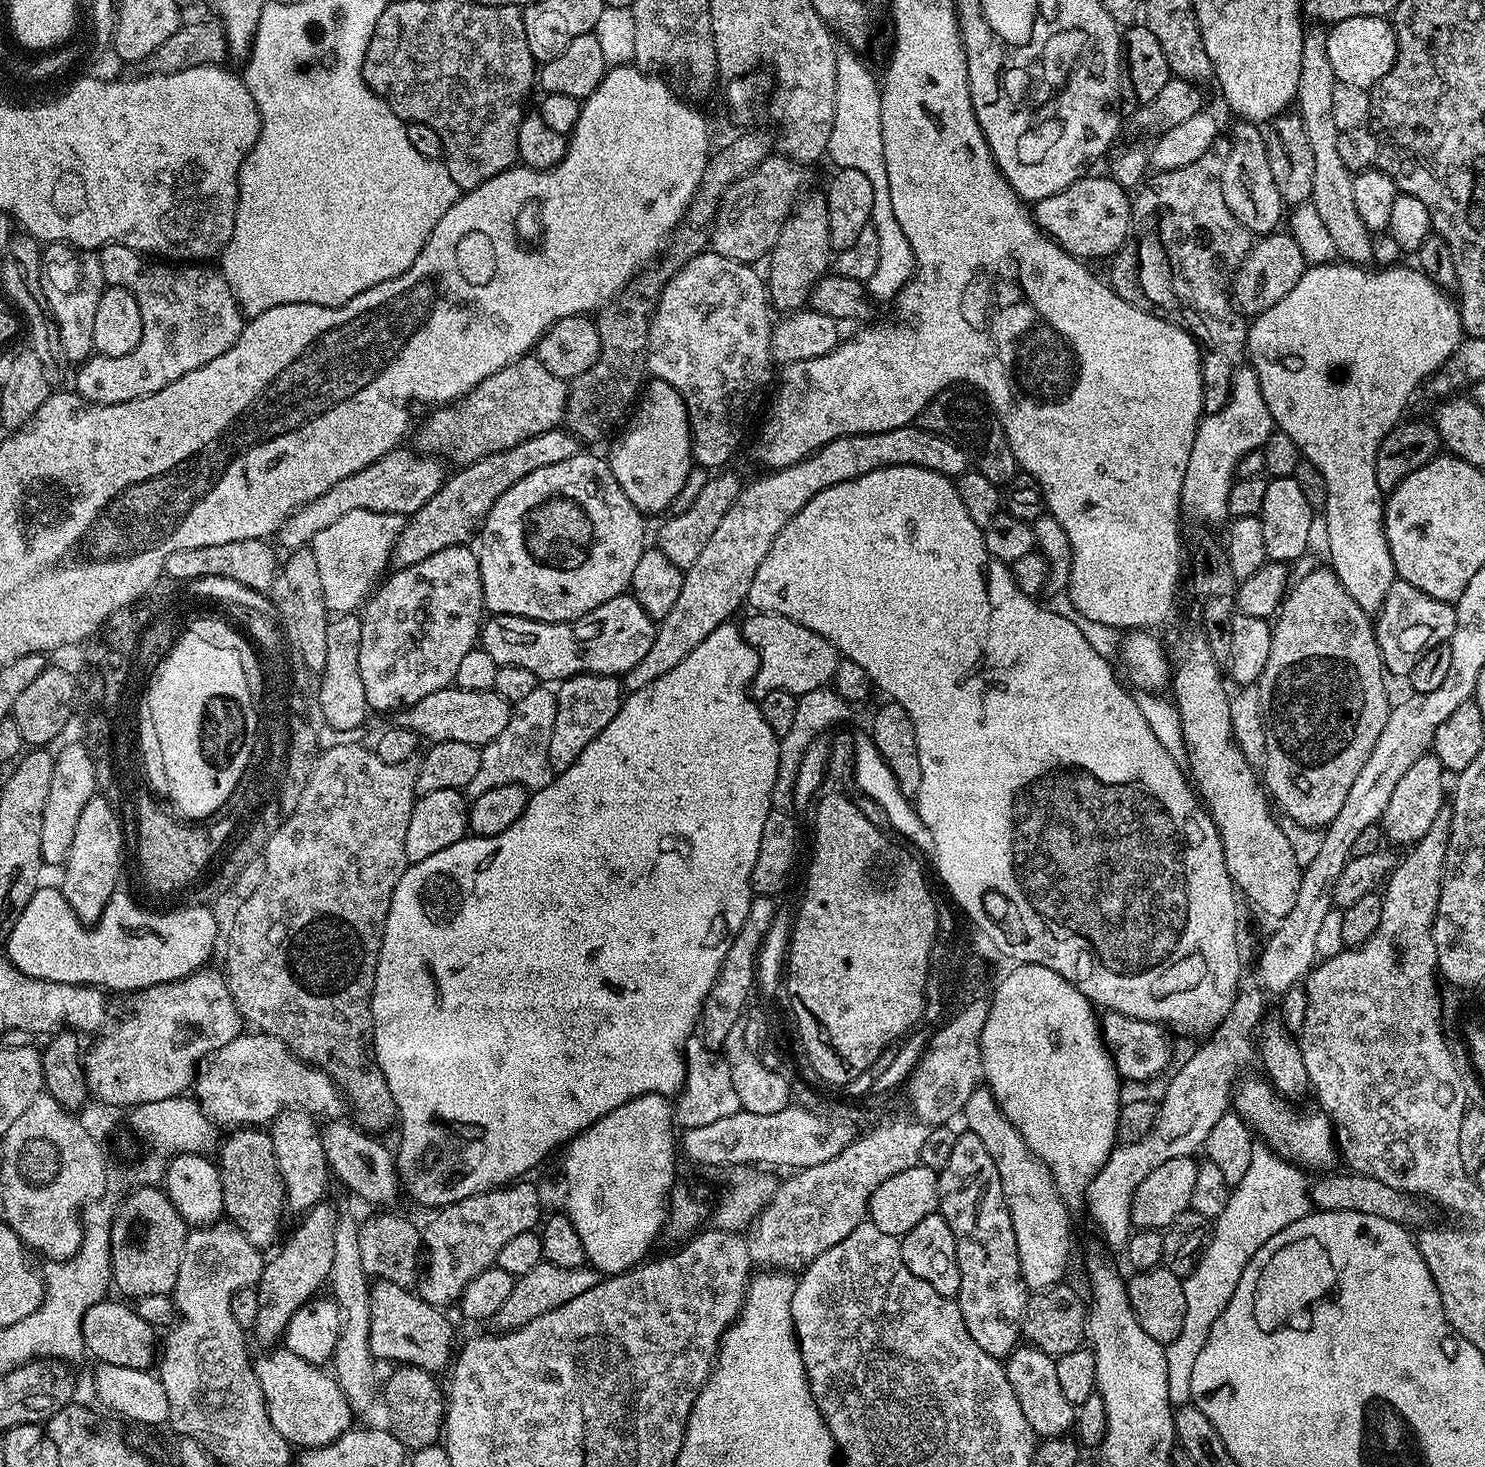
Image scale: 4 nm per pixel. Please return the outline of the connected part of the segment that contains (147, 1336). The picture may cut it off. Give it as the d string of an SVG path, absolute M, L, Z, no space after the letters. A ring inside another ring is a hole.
M105 1298L97 1302L94 1306L90 1306L90 1310L86 1310L84 1321L82 1322L82 1332L84 1334L84 1347L89 1353L93 1352L99 1363L109 1364L110 1366L130 1366L134 1370L148 1370L153 1367L154 1356L152 1360L152 1351L157 1351L158 1340L156 1344L157 1329L152 1325L142 1322L142 1318L138 1318L135 1307L131 1303L125 1302L123 1299Z

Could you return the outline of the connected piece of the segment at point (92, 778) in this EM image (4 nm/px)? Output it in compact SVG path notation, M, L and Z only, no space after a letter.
M68 744L54 756L54 778L50 778L50 794L46 794L46 810L42 810L42 858L44 864L63 865L70 854L70 846L74 846L74 833L78 830L78 818L82 810L86 810L86 802L98 792L98 764L80 744Z

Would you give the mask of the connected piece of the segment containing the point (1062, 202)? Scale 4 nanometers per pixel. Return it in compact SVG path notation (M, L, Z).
M1085 174L1070 186L1066 186L1066 190L1050 194L1050 198L1042 198L1034 204L1034 219L1040 230L1062 250L1085 262L1093 262L1092 260L1098 259L1099 256L1111 257L1119 252L1130 235L1129 193L1119 182L1104 176Z

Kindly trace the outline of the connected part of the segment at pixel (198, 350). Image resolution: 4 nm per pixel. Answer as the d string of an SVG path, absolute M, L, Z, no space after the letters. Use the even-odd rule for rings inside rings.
M105 244L99 249L98 255L105 285L125 288L134 294L138 310L142 310L142 338L138 346L130 350L130 354L122 354L118 358L93 354L75 369L75 391L89 404L130 402L134 398L154 394L162 390L162 386L178 382L182 374L190 374L190 370L206 366L206 362L218 358L218 354L226 354L226 350L238 342L238 334L242 334L246 317L240 311L240 303L234 298L223 272L215 267L200 262L161 262L121 244Z

